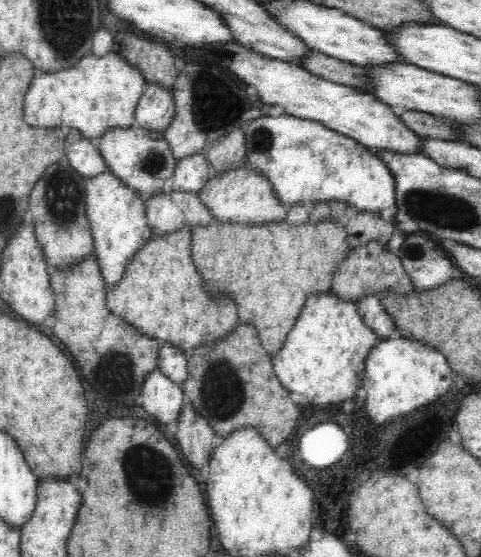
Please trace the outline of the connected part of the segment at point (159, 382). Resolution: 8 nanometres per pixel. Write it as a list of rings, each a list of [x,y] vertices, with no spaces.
[[[158,368],[145,376],[140,401],[144,411],[161,426],[175,430],[183,400],[181,386],[168,379]]]

